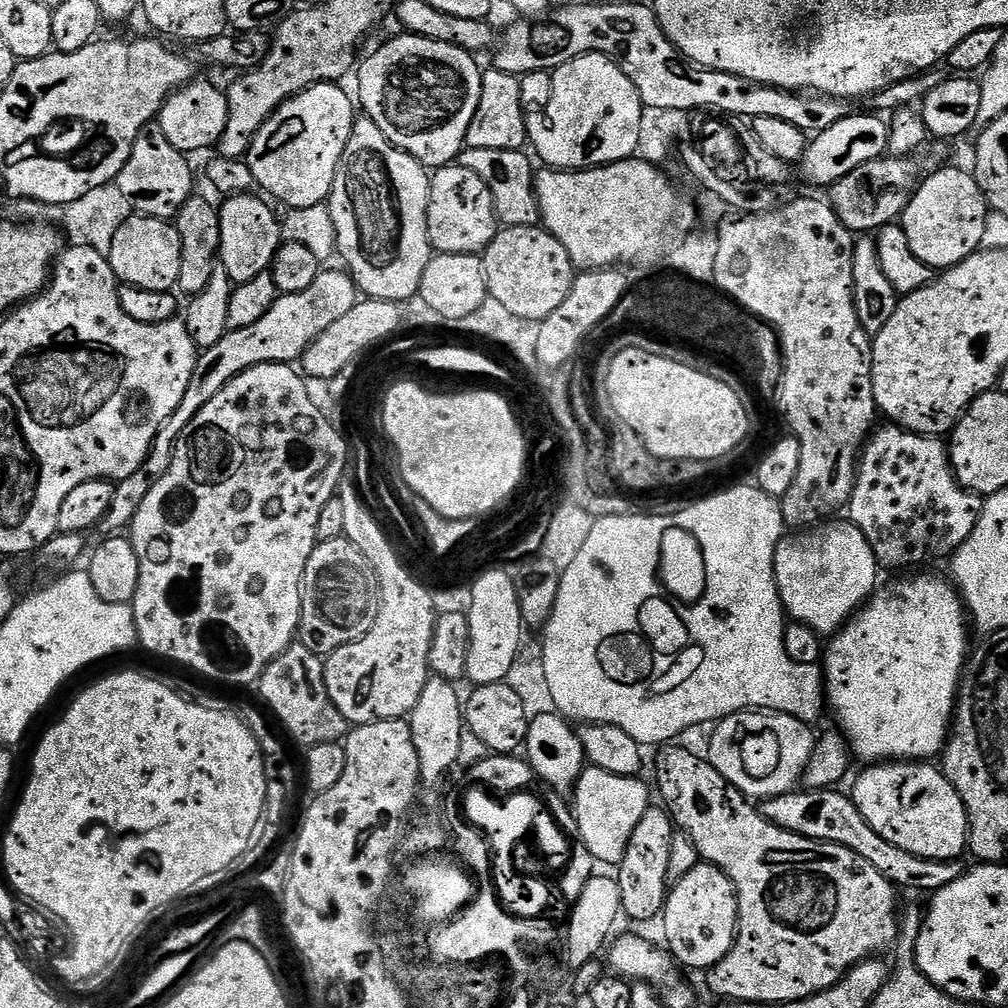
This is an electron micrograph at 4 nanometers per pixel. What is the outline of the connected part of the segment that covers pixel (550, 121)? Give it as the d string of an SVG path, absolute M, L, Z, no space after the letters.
M595 52L582 54L552 72L554 94L550 102L541 112L531 113L527 117L528 138L527 143L532 144L531 151L538 157L541 165L552 170L587 170L599 168L606 164L616 164L620 160L627 160L637 155L639 126L644 103L640 101L638 90L634 90L634 82L622 74L622 70L610 58Z

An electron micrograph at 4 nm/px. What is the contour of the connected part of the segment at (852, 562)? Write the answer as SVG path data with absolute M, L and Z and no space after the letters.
M824 522L807 530L793 531L778 542L774 554L776 585L780 591L780 600L784 603L785 613L795 623L810 626L810 630L819 632L824 638L839 632L868 603L878 588L878 565L874 550L870 550L870 542L866 542L862 530L858 530L850 522L836 523Z

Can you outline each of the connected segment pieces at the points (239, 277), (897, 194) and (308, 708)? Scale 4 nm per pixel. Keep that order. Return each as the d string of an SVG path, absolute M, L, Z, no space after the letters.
M256 194L230 196L218 208L220 215L220 254L219 267L226 270L233 285L250 282L258 274L269 271L272 259L282 243L280 237L281 221L272 213L273 205Z
M885 154L879 160L862 162L858 170L850 170L846 178L831 185L830 203L838 218L853 234L872 234L887 224L899 221L910 198L922 180L922 171L907 156Z
M293 642L290 647L274 657L258 681L260 696L268 703L267 711L278 721L279 727L289 732L303 746L335 744L345 739L350 725L334 706L324 685L324 660L306 646Z

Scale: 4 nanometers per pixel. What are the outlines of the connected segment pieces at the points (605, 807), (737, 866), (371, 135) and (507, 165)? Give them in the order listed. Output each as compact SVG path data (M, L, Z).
M585 767L574 789L574 815L579 843L590 850L593 861L619 866L626 854L634 826L650 806L648 788L636 776L615 776L601 768Z
M672 742L667 746L661 747L656 756L656 784L660 787L660 796L663 807L672 818L672 823L679 831L685 832L694 842L698 850L701 861L710 863L716 868L721 868L730 878L730 882L736 888L736 915L738 923L736 925L736 941L733 942L732 948L707 973L708 988L716 996L724 996L725 1001L741 1000L742 1002L754 1002L757 1006L775 1006L778 1002L798 1002L802 998L810 998L819 992L825 992L830 986L837 984L842 977L846 975L848 969L856 964L861 964L863 960L875 957L877 954L884 952L897 943L897 936L900 935L900 920L898 919L898 910L896 912L896 895L898 889L892 881L887 880L885 876L866 858L854 854L854 850L844 848L840 844L824 844L820 840L811 840L805 836L799 836L793 832L787 832L785 828L779 828L774 824L769 824L768 819L760 812L755 803L750 802L749 797L740 792L703 755L691 752L688 748L679 748L679 743Z
M367 118L357 119L352 128L350 142L342 150L334 186L326 205L333 216L336 231L336 252L345 260L347 271L365 297L374 300L401 302L415 297L420 291L422 274L432 261L434 249L428 237L428 181L429 169L419 164L409 152L396 148Z
M465 147L458 157L462 167L474 170L474 174L478 174L478 178L482 178L486 186L490 186L496 218L503 227L534 228L541 223L540 207L536 197L536 172L534 167L532 168L531 159L533 160L533 157L524 150L478 150L469 147Z

